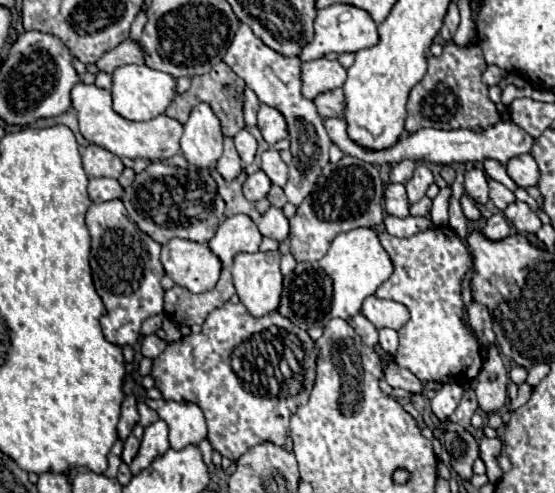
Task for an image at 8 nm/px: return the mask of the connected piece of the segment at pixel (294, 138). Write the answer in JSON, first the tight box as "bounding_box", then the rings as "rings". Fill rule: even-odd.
{"bounding_box":[223,26,331,206],"rings":[[[239,26],[223,62],[239,78],[245,80],[245,84],[257,94],[259,102],[277,108],[285,116],[293,160],[289,164],[289,180],[283,190],[289,202],[299,206],[303,198],[313,192],[317,176],[321,174],[323,166],[329,162],[329,146],[331,146],[331,138],[323,128],[323,120],[317,114],[315,104],[311,100],[305,100],[305,96],[301,96],[301,60],[285,58],[277,54],[275,50],[267,48],[259,38],[255,38],[249,26]]]}

